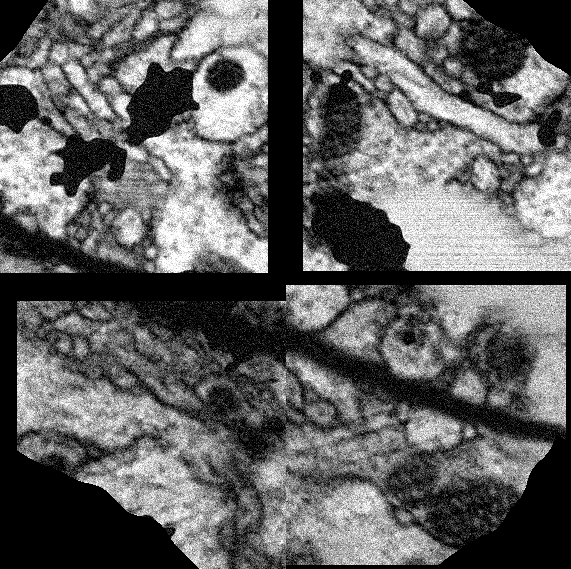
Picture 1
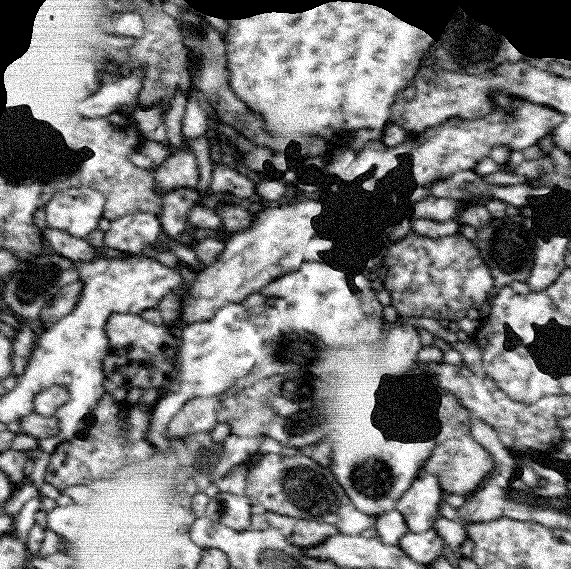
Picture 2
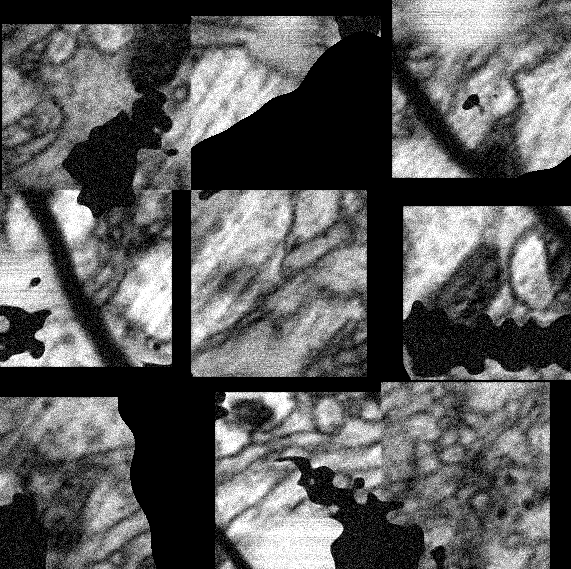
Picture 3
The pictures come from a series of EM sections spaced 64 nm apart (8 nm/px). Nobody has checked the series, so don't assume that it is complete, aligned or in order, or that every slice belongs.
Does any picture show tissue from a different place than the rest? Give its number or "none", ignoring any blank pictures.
none

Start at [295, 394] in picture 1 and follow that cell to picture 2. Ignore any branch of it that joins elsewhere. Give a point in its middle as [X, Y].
[234, 217]

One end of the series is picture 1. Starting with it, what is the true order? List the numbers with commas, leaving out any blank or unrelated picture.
1, 3, 2

